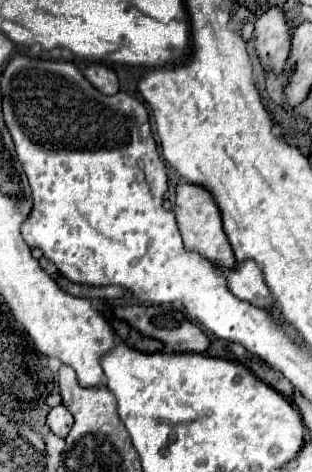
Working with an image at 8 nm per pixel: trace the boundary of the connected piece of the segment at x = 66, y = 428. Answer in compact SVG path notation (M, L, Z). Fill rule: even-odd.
M57 405L49 411L47 415L47 425L49 429L57 435L57 437L67 437L71 427L73 427L73 415L63 407L63 405Z

